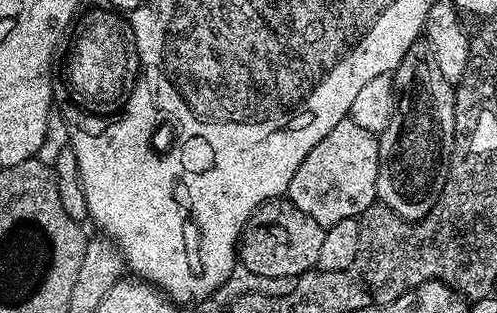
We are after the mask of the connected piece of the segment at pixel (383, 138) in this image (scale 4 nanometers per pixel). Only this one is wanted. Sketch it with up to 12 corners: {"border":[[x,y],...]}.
{"border":[[415,42],[393,71],[377,198],[418,222],[452,169],[455,86]]}

